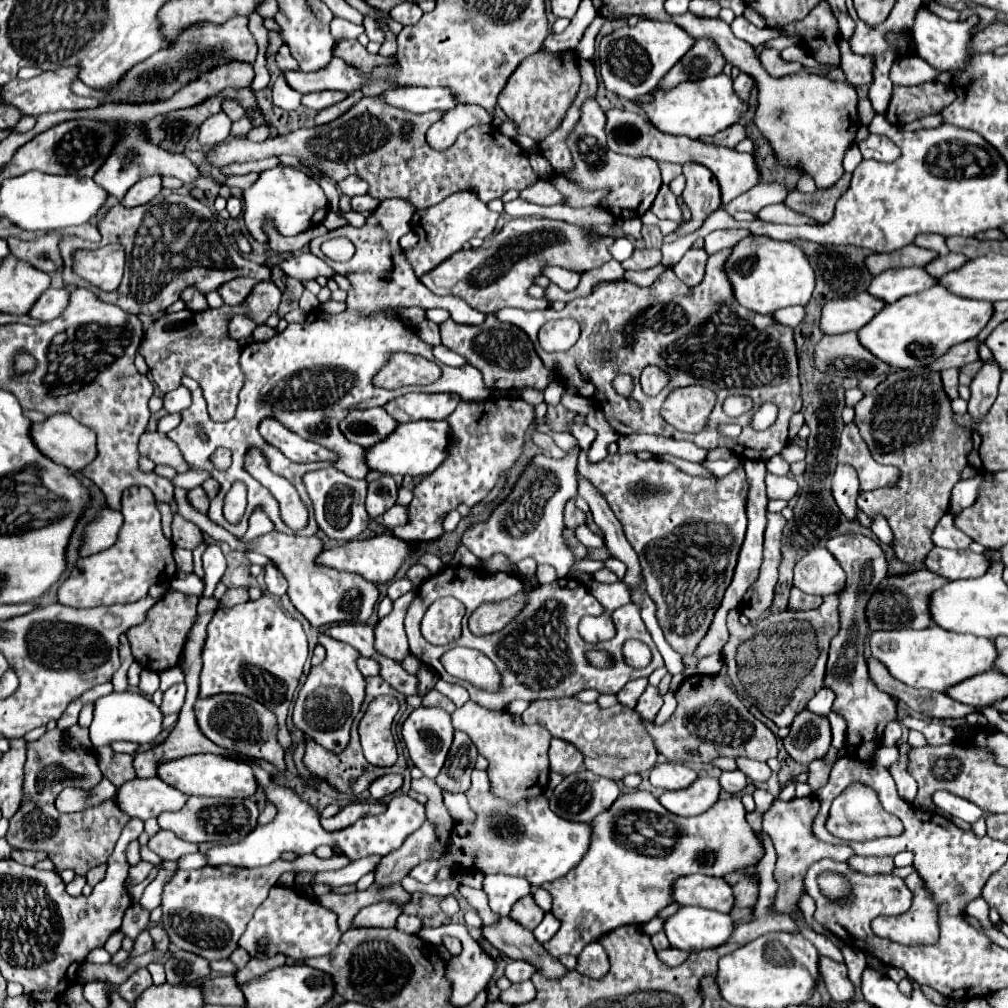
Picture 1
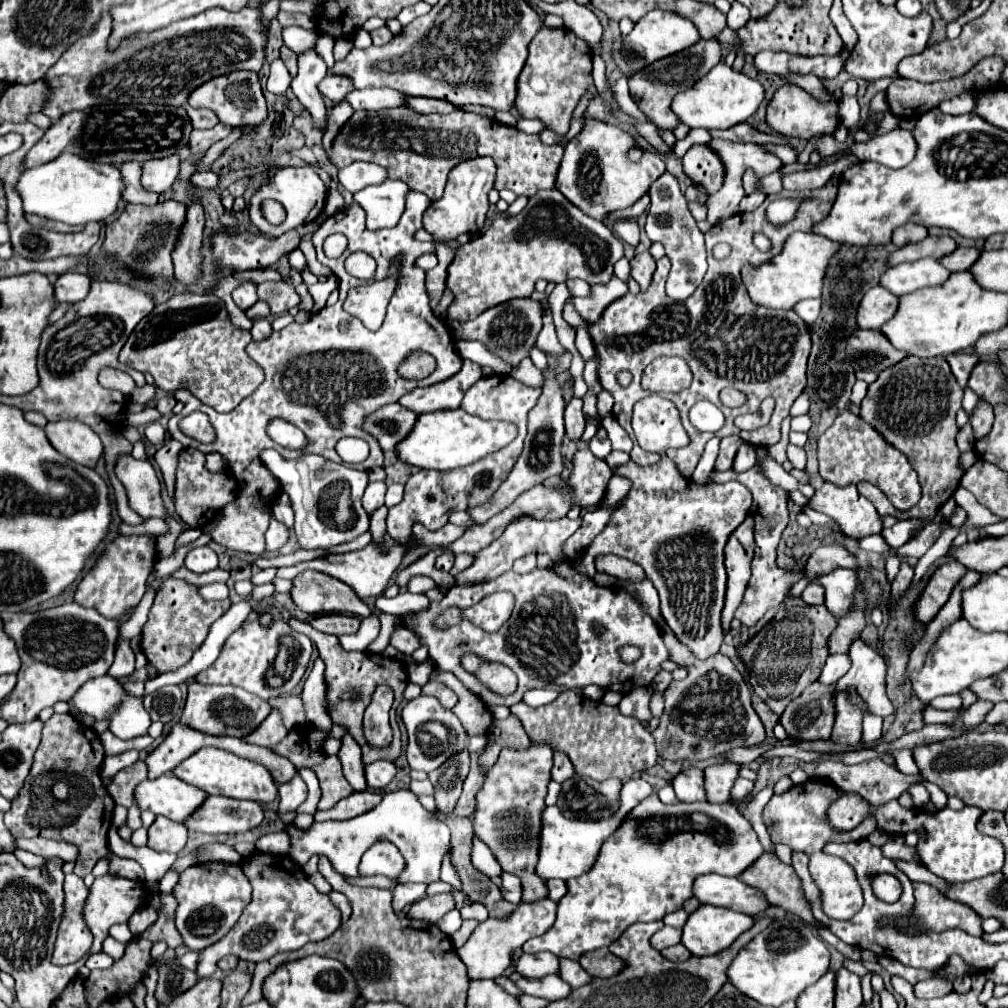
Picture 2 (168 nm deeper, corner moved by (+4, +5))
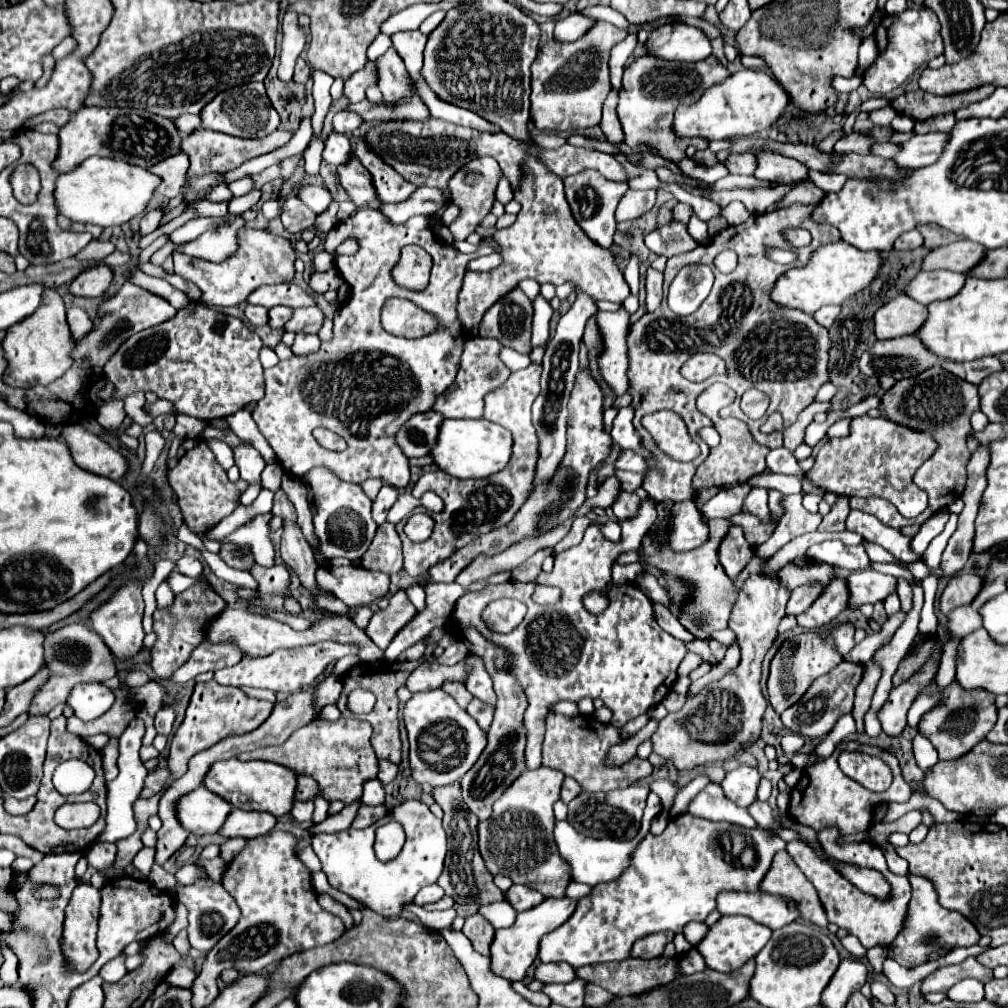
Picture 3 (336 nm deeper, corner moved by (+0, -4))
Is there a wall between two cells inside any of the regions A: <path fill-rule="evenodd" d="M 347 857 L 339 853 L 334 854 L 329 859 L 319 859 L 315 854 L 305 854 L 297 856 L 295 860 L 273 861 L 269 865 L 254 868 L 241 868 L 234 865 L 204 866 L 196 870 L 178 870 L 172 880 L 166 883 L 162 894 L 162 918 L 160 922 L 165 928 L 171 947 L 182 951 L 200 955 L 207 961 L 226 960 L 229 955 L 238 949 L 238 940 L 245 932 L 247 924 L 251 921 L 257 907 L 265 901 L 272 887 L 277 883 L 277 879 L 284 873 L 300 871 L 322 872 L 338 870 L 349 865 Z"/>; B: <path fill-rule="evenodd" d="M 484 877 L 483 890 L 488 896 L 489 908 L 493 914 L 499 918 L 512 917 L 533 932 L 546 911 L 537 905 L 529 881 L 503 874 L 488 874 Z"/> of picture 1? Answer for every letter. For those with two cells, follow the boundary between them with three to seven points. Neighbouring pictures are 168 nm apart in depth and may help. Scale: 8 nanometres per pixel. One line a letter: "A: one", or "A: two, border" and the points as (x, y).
A: one
B: two, border (531, 894), (522, 896), (511, 907), (508, 912), (509, 915)

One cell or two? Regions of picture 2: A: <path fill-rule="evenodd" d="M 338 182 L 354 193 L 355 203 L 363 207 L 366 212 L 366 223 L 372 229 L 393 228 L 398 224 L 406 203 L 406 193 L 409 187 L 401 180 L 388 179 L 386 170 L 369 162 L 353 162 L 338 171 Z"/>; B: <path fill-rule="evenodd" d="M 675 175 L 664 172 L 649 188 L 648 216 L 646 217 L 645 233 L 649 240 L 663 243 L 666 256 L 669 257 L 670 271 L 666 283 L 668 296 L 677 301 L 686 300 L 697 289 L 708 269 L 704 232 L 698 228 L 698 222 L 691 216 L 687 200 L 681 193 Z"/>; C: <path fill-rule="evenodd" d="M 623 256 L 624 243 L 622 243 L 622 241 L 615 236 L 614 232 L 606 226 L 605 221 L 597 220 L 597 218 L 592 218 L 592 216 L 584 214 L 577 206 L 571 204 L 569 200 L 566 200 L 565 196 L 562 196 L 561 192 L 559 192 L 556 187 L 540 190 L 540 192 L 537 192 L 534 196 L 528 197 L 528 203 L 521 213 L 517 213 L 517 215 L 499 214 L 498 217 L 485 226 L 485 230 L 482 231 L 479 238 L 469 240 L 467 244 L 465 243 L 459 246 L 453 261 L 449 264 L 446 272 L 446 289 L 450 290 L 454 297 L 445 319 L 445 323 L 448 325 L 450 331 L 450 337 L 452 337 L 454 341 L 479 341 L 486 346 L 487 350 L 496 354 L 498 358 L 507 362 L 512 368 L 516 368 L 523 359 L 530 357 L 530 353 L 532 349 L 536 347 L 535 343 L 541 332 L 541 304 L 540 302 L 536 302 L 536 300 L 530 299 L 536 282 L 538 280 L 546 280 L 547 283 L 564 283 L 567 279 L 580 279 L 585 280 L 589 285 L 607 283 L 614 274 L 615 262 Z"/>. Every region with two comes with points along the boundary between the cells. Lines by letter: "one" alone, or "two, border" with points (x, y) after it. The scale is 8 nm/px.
A: two, border (388, 179), (362, 187), (354, 193)
B: one
C: two, border (529, 299), (513, 298), (507, 302), (484, 309), (473, 318), (445, 321)

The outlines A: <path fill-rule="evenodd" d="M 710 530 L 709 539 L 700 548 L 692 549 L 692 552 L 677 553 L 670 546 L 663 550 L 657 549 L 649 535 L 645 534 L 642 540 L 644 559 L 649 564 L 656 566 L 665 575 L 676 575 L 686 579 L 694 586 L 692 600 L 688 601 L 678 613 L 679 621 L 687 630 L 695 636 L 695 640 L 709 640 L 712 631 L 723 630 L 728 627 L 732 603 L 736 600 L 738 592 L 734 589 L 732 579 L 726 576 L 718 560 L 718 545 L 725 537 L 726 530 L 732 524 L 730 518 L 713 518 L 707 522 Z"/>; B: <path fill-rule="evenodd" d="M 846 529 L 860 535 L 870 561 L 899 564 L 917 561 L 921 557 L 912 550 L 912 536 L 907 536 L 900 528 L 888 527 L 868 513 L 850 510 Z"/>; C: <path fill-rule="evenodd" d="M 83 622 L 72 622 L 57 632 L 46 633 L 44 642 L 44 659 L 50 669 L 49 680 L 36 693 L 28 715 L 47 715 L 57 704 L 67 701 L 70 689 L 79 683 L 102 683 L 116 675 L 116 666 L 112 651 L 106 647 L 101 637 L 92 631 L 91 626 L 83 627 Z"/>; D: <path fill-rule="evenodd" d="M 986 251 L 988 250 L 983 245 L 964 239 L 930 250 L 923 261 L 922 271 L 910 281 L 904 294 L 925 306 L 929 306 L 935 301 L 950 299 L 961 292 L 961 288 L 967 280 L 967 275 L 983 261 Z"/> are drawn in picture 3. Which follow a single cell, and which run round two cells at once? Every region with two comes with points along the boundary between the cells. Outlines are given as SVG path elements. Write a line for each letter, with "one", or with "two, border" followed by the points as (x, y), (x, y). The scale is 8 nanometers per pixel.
A: one
B: two, border (864, 541), (867, 540), (879, 544), (899, 562)
C: one
D: two, border (922, 270), (928, 271), (945, 268), (963, 272), (966, 275)

